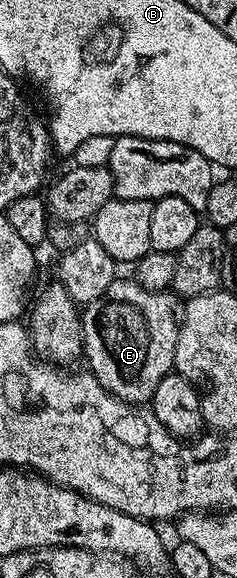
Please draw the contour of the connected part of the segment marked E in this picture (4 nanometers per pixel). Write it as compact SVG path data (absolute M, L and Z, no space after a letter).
M117 277L102 298L83 308L87 370L122 402L147 404L158 389L158 381L173 370L180 332L176 302L177 296L168 291L147 291L135 278Z

